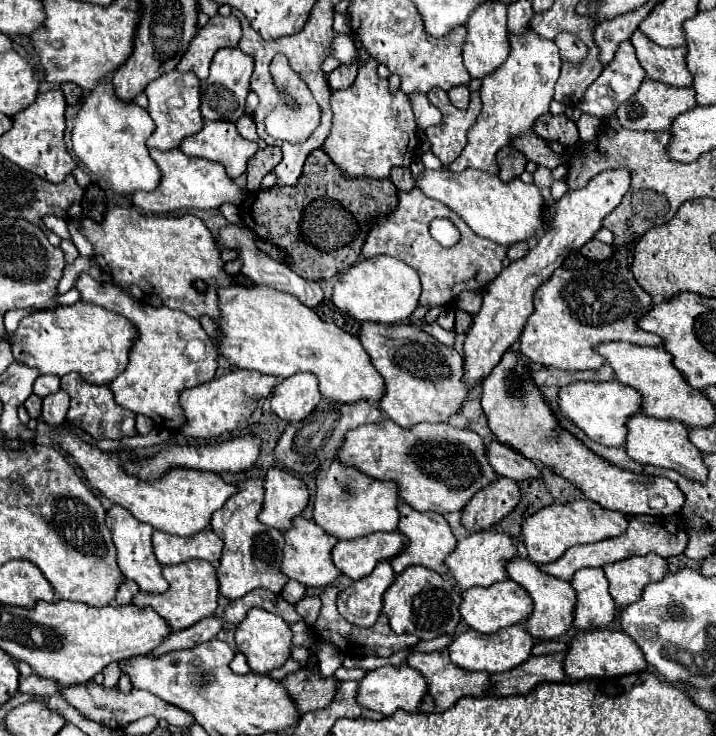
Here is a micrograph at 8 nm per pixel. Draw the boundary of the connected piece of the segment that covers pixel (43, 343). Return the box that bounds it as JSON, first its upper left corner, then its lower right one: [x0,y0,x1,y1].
[11,300,139,384]

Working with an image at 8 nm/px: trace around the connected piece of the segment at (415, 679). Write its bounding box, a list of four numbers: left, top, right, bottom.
[357,664,429,716]

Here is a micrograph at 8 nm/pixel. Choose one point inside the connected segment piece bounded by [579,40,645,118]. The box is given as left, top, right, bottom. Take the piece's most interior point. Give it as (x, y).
(623, 75)

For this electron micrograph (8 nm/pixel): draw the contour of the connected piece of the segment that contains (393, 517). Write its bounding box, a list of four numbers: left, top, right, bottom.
[313,460,399,540]

